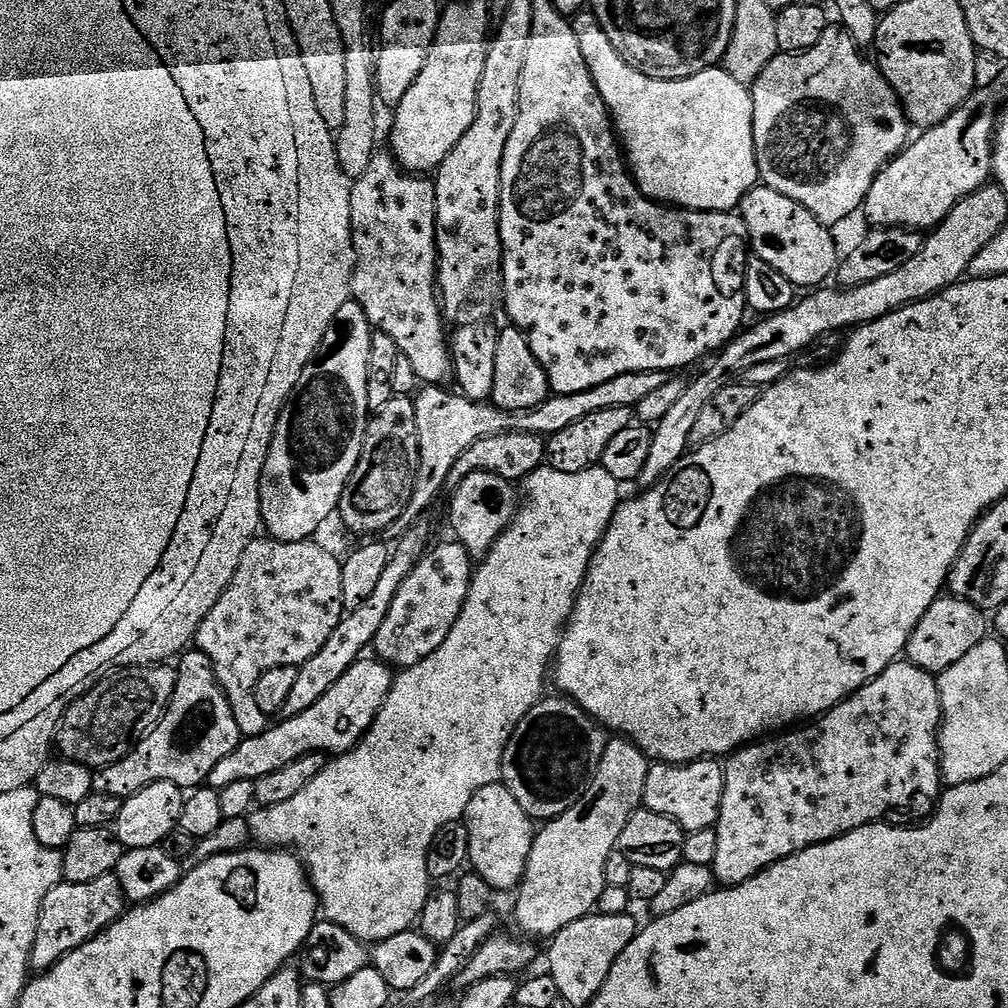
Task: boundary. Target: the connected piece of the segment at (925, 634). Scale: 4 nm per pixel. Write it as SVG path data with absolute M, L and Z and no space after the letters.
M951 594L941 595L930 610L922 614L914 634L910 634L906 649L907 663L933 674L945 672L989 635L990 620L984 616L987 616L985 609Z

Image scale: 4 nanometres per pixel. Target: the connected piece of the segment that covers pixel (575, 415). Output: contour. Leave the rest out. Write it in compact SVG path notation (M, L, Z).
M635 372L621 374L618 378L610 378L610 382L602 382L602 386L594 386L594 390L582 390L582 394L549 395L542 406L525 412L504 412L491 402L468 400L459 391L451 390L438 384L421 387L414 396L414 415L418 425L418 474L414 494L402 510L402 514L386 530L389 541L395 542L407 534L415 524L421 523L424 511L431 506L446 488L450 478L450 470L454 470L454 462L462 458L465 450L470 450L478 438L486 438L503 432L525 432L535 436L549 437L558 434L558 430L566 430L566 426L586 418L586 414L594 414L597 410L614 410L614 406L635 409L642 398L647 398L653 390L665 385L670 378L666 372Z

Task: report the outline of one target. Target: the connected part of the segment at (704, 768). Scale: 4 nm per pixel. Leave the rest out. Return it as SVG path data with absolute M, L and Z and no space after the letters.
M716 758L692 760L688 764L661 764L653 763L646 774L646 790L644 791L643 807L654 810L654 814L662 814L683 828L685 833L694 830L715 828L716 819L722 806L724 793L724 764Z

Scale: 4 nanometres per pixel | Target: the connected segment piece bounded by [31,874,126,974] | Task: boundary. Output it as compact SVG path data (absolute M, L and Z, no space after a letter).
M114 874L94 878L94 882L61 882L54 886L54 890L46 894L46 902L42 902L31 967L40 974L53 968L66 954L78 950L78 946L90 942L90 938L109 928L125 910L122 882L118 882Z

